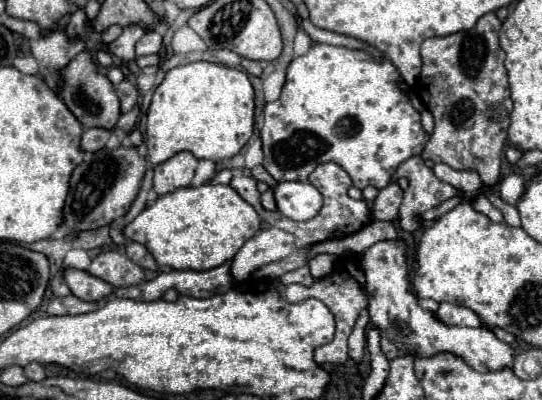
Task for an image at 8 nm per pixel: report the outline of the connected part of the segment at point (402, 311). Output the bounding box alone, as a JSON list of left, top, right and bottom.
[359,242,513,372]

